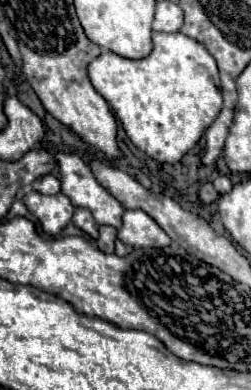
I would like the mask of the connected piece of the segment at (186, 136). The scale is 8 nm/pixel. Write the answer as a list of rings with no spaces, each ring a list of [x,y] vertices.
[[[155,33],[153,45],[151,55],[139,61],[103,51],[91,61],[89,77],[139,151],[161,163],[177,163],[221,111],[219,71],[213,55],[183,33]]]

